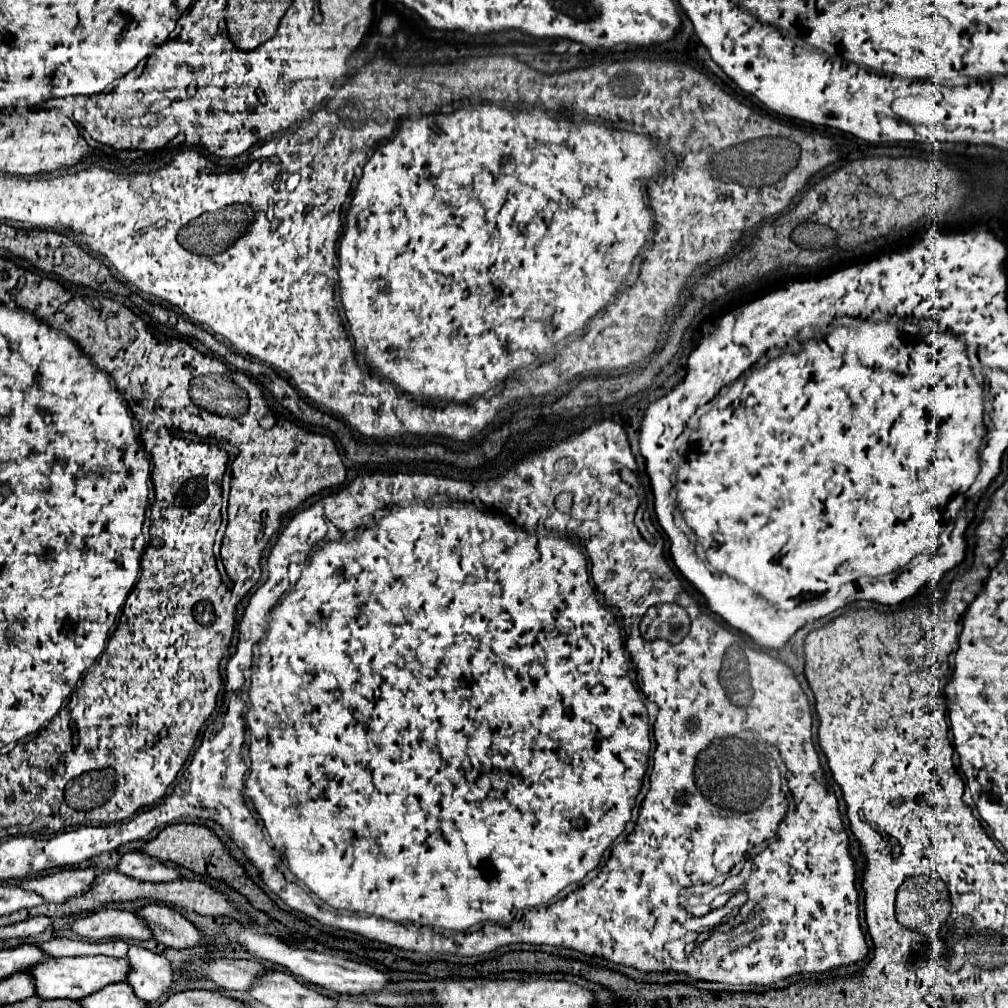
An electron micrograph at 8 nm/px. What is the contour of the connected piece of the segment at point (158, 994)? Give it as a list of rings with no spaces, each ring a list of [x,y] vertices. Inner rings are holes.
[[[133,945],[129,947],[129,963],[131,973],[127,977],[127,983],[141,999],[155,1003],[171,991],[175,969],[165,955]]]

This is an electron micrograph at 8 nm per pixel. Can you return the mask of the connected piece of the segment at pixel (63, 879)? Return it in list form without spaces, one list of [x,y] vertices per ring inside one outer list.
[[[93,867],[89,869],[75,869],[75,871],[59,871],[47,877],[33,877],[21,883],[21,887],[31,889],[45,897],[47,903],[63,903],[71,897],[79,897],[91,889],[95,883],[97,873]]]

